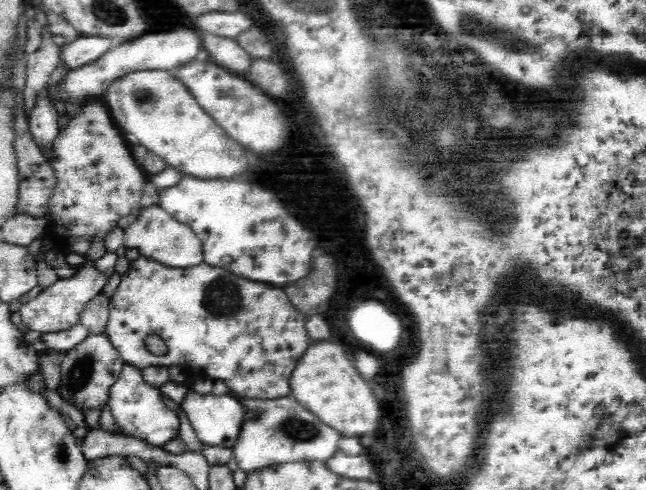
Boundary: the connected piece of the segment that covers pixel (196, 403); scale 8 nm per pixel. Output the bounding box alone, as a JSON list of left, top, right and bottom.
[180,391,249,449]

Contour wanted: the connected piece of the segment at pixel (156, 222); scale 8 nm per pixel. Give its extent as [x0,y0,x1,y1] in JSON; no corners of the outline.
[124,206,204,268]

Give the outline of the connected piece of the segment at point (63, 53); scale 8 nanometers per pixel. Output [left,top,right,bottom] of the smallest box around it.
[59,37,114,69]

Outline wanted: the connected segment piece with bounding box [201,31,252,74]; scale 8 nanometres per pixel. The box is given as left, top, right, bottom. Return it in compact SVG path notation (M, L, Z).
M201 31L201 40L204 40L206 60L216 62L222 68L238 70L240 74L250 70L252 58L243 48L240 48L235 39L224 38Z

